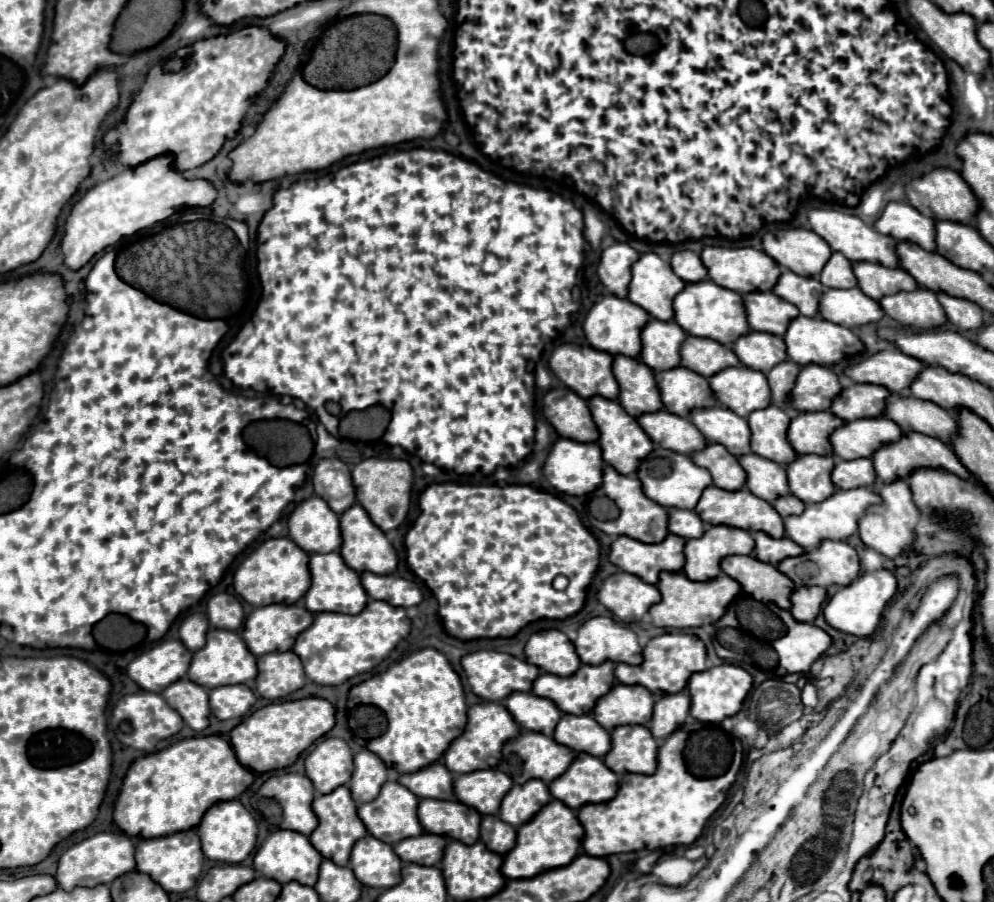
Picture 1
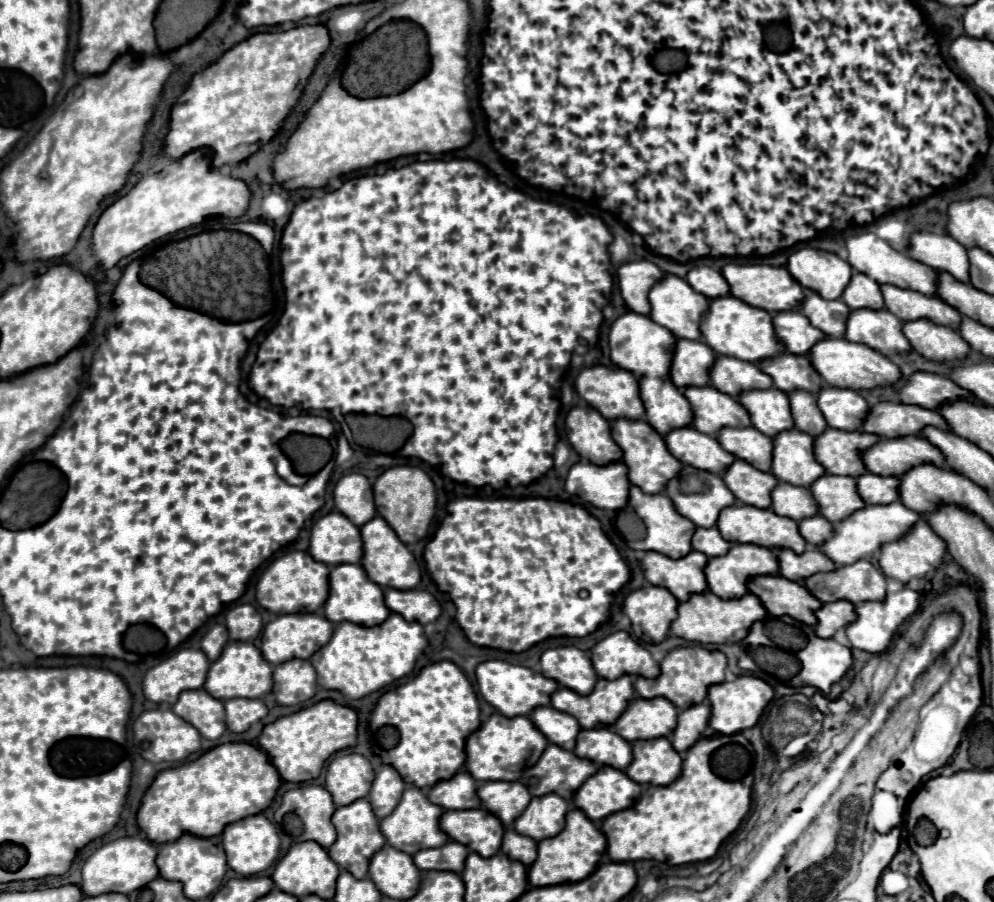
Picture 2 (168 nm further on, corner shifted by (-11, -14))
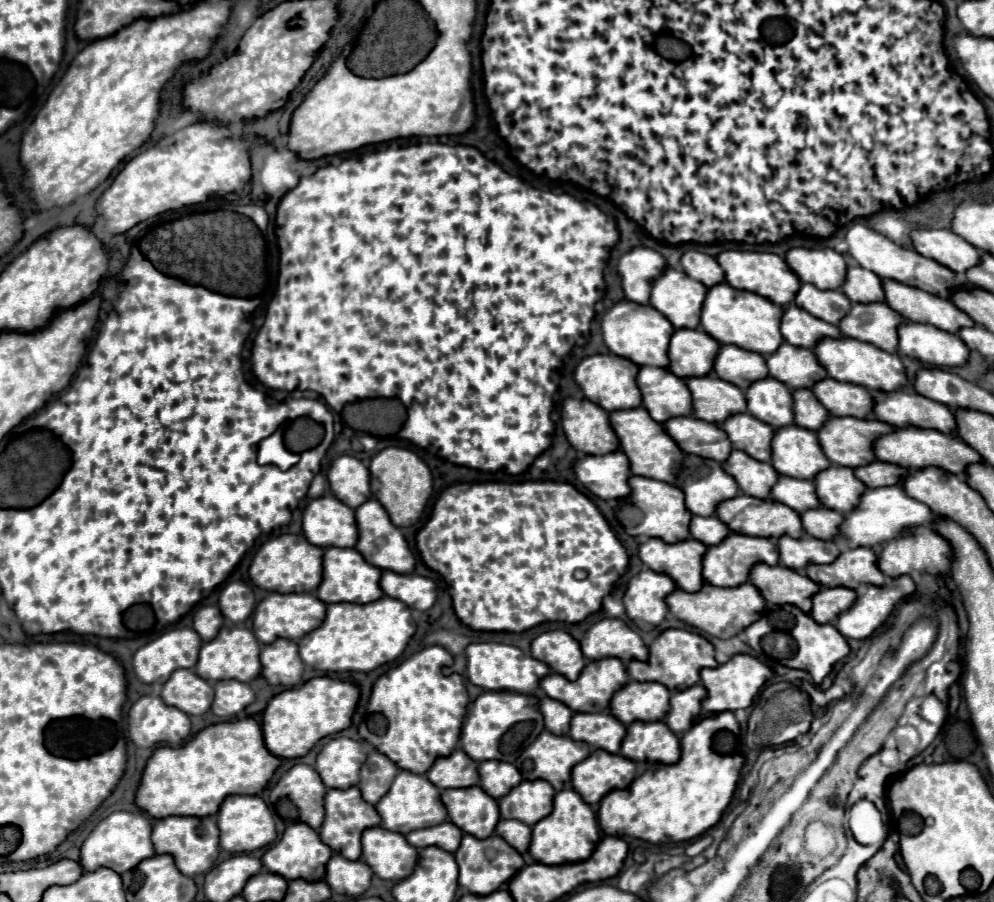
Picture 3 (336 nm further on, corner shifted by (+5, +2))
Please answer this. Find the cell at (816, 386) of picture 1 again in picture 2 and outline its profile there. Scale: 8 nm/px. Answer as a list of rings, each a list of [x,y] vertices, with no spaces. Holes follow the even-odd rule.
[[[826,386],[818,394],[818,408],[830,428],[858,430],[868,412],[866,400],[856,390]]]

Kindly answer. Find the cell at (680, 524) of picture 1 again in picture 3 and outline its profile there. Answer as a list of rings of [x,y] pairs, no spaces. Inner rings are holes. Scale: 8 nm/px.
[[[694,516],[690,522],[690,534],[694,540],[700,540],[706,546],[712,544],[720,544],[720,540],[724,540],[724,536],[728,536],[728,528],[724,528],[724,524],[720,524],[720,520],[716,520],[716,516]]]

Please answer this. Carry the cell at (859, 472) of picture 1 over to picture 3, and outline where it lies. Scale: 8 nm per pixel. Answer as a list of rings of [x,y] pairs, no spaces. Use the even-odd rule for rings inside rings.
[[[872,462],[868,466],[860,466],[854,470],[856,478],[862,480],[868,488],[900,484],[900,476],[904,476],[904,472],[908,472],[908,470],[900,468],[896,464],[888,464],[888,462]]]

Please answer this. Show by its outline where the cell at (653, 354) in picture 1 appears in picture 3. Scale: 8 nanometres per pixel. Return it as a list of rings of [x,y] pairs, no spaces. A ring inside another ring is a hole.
[[[676,330],[670,340],[670,372],[680,378],[708,376],[712,372],[712,356],[716,356],[716,340],[696,330]]]

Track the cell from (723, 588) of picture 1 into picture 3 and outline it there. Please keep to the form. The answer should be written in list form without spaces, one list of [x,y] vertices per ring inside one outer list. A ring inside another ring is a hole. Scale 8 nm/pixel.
[[[746,582],[736,588],[718,588],[712,584],[704,584],[702,590],[694,594],[678,588],[666,598],[666,602],[670,606],[670,612],[678,616],[682,622],[702,632],[708,632],[710,636],[716,636],[716,638],[732,638],[740,634],[752,622],[756,622],[766,608],[766,600],[760,596],[760,590],[752,582]]]

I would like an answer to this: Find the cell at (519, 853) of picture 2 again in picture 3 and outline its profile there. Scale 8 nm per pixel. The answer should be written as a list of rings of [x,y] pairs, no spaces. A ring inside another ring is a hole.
[[[500,820],[496,834],[514,846],[522,856],[528,856],[528,840],[532,840],[532,828],[520,820]]]

